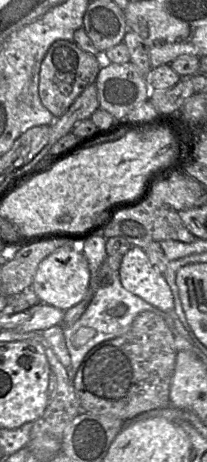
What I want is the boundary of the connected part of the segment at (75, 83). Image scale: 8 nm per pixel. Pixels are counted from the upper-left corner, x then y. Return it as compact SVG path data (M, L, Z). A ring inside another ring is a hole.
M72 41L54 42L42 60L39 72L38 94L42 105L52 114L54 119L62 117L85 88L96 81L100 69L96 57L84 52Z

